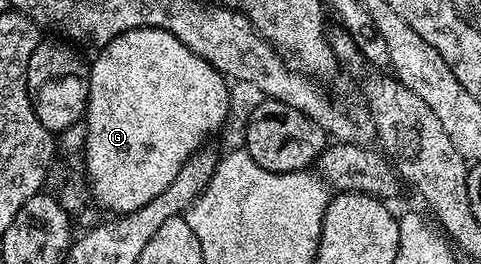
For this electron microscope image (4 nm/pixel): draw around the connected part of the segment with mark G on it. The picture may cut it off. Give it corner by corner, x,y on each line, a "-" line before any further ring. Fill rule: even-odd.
161,28
130,30
126,34
114,38
109,44
103,45
97,52
100,53
97,54
96,61
92,60
90,64
91,76
89,78
89,98
86,113
88,136
83,137
84,168
88,172
88,185
92,187
92,200
95,203
100,203
104,208
109,208
112,211
109,213
123,214
146,206
146,202
158,198
158,194
162,194
162,190
166,190
166,186
170,186
170,182
174,182
174,178
178,178
178,172
182,170
186,161
201,151
207,145
204,143
227,122
228,107
232,104
232,96
228,93
229,81
217,68
210,66
208,60
203,60
201,56
194,54
194,50
182,46
182,42
178,42
178,38
174,38
174,34

